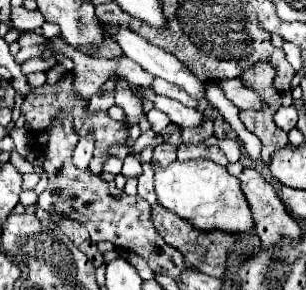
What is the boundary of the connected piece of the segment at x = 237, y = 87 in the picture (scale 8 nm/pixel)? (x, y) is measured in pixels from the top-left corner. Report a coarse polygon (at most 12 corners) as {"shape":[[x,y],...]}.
{"shape":[[219,80],[239,110],[263,110],[257,90],[241,80]]}

